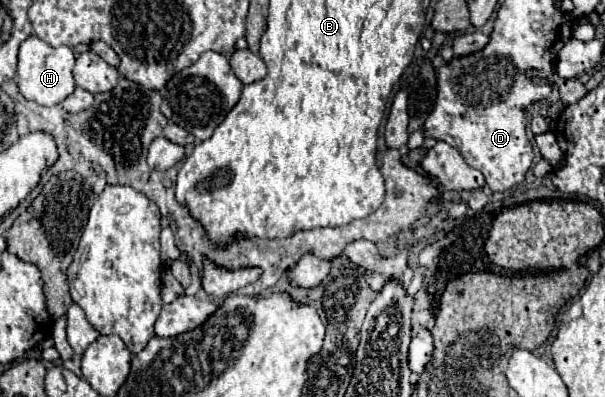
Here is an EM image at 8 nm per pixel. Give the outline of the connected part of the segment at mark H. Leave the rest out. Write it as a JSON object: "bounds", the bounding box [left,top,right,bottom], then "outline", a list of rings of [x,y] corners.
{"bounds":[16,35,76,105],"outline":[[[30,35],[26,41],[22,41],[20,45],[20,55],[18,55],[18,75],[16,75],[16,83],[20,93],[30,99],[36,101],[38,105],[58,105],[62,103],[76,87],[74,77],[72,77],[72,69],[74,69],[74,53],[70,47],[62,45],[62,47],[52,47],[48,43],[44,43],[42,39]]]}

